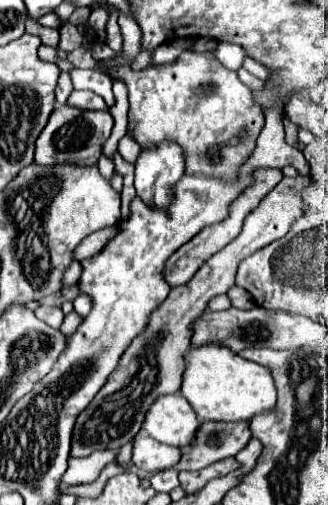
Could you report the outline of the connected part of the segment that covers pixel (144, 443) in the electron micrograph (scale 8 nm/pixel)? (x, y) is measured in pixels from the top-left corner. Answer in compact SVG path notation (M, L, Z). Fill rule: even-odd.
M137 435L133 439L133 463L149 473L165 471L179 463L181 459L181 449L163 445L147 435Z

